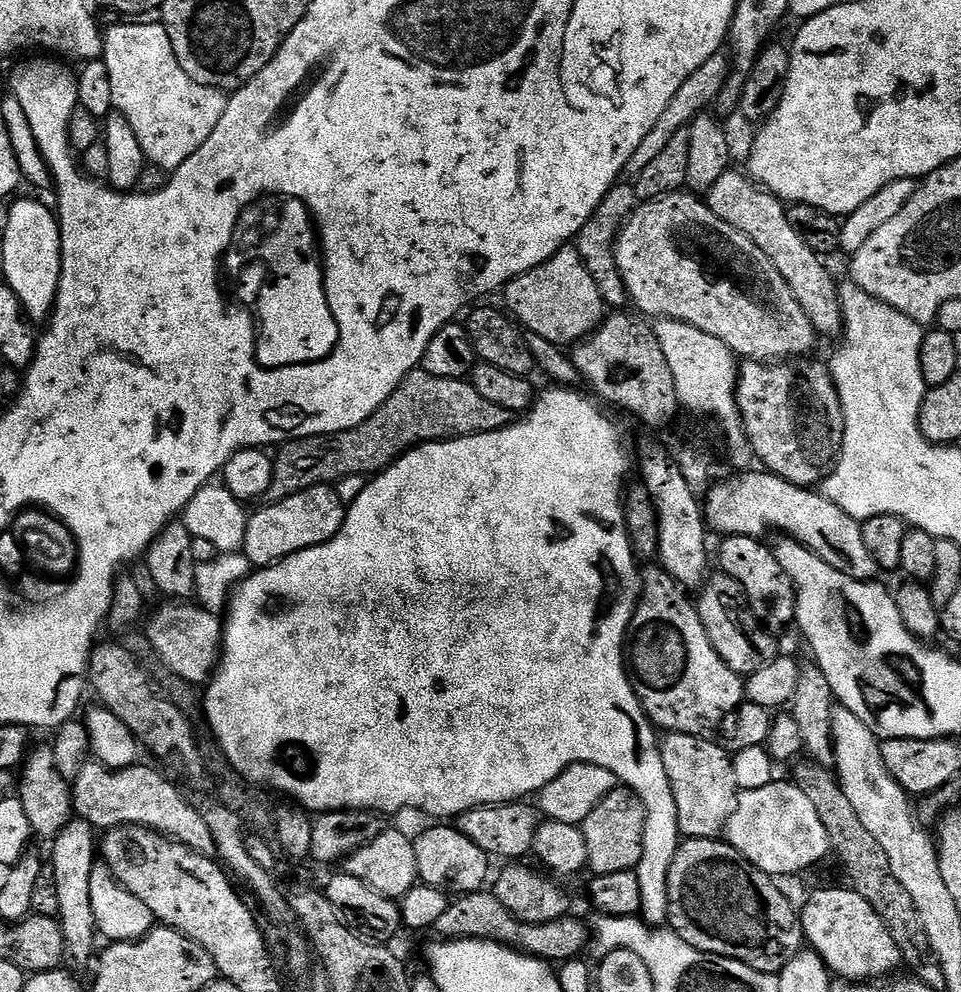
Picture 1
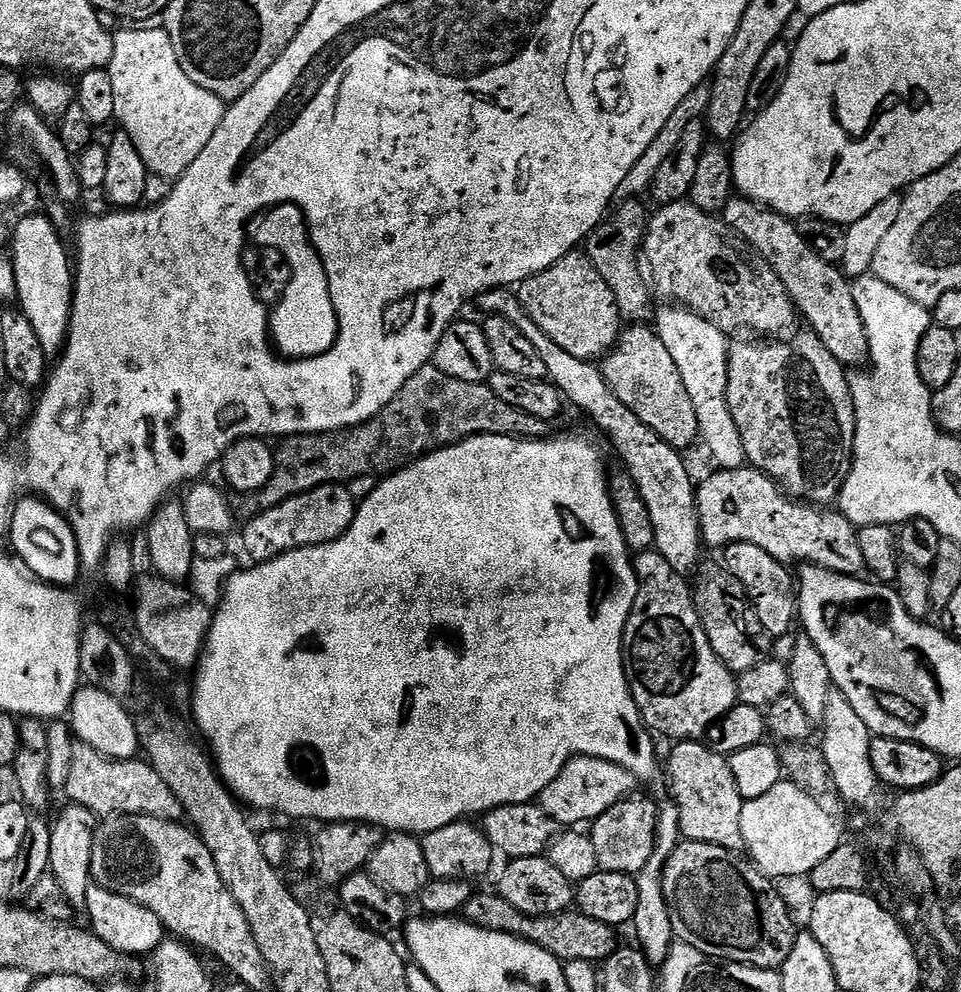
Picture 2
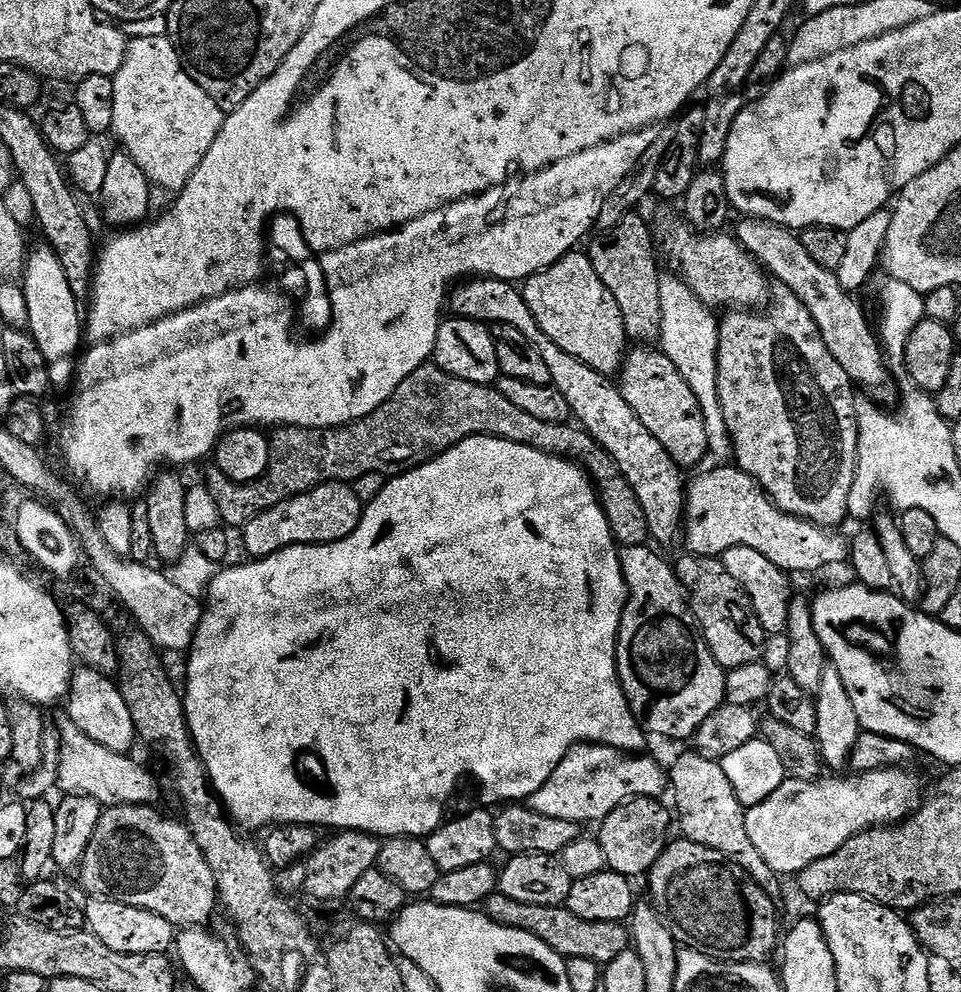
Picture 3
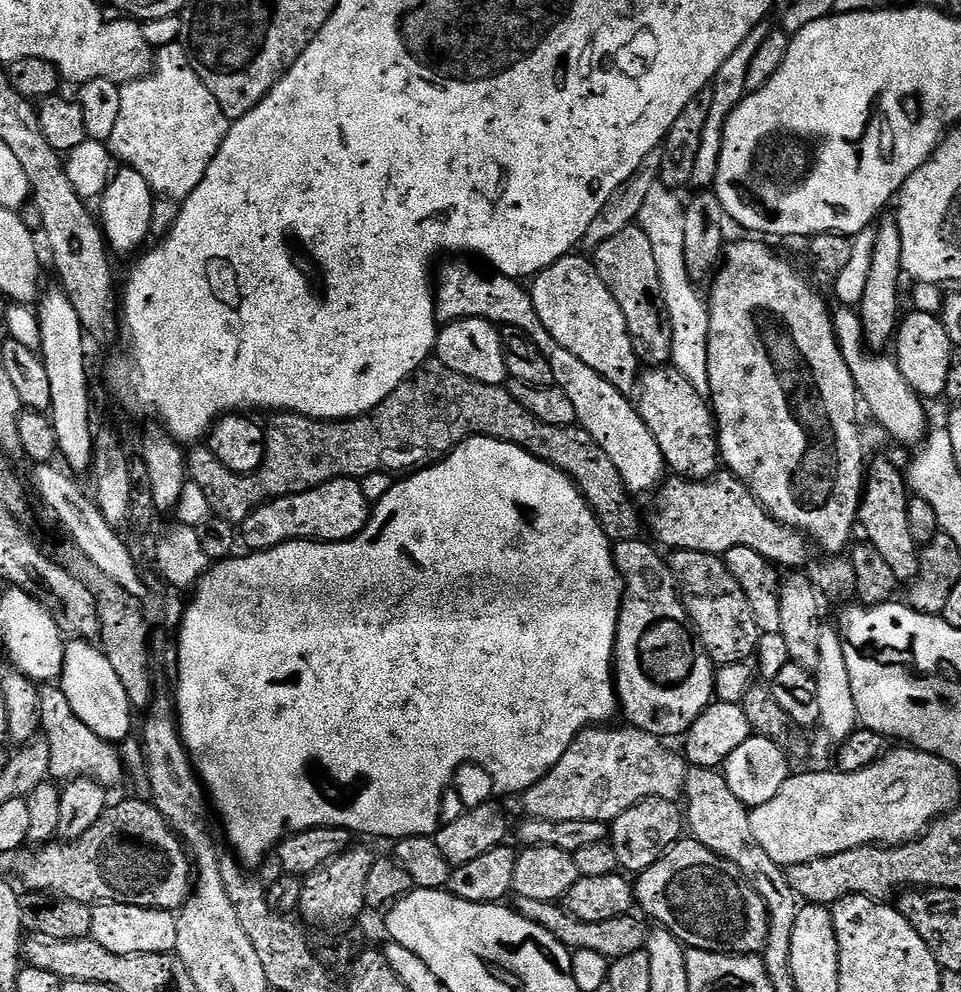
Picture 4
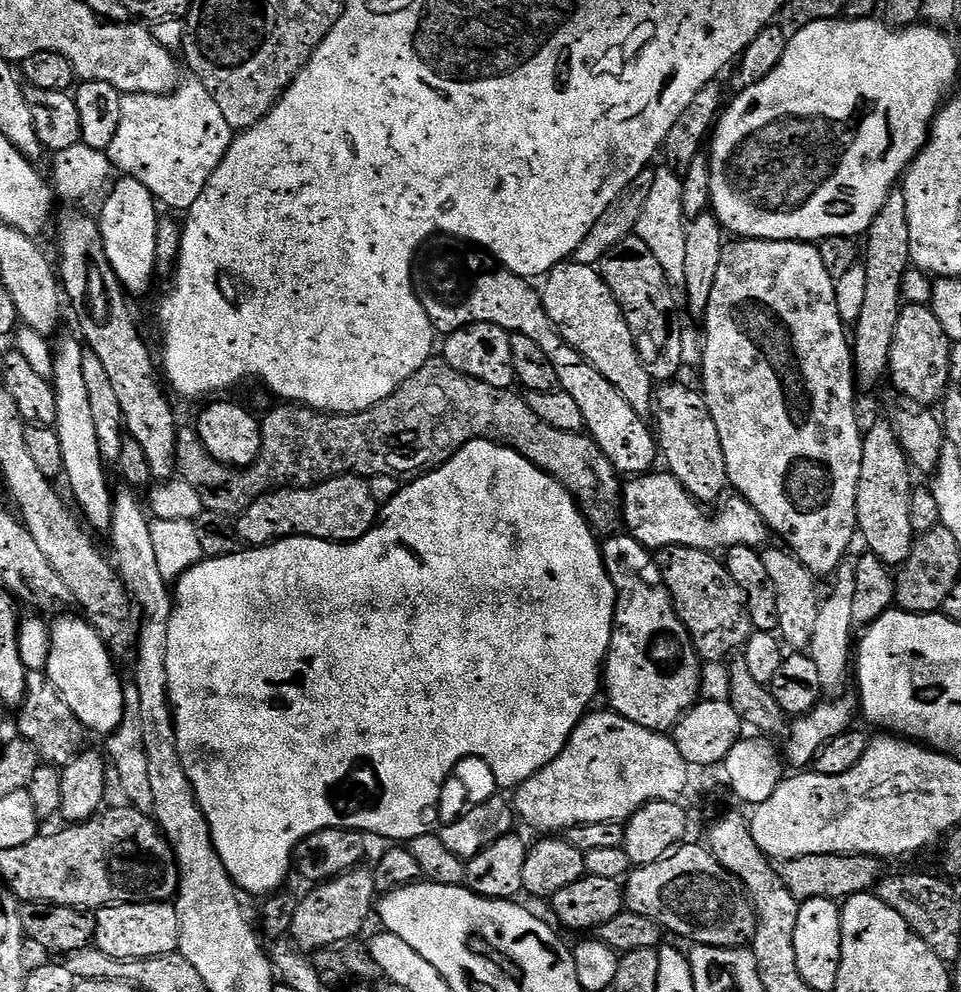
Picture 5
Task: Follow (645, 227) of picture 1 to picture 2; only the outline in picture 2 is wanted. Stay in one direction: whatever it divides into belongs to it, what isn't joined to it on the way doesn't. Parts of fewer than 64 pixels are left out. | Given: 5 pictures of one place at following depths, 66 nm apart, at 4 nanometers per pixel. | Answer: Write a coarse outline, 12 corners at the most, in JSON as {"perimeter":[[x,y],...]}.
{"perimeter":[[692,203],[651,213],[661,301],[725,334],[776,338],[798,313],[768,263]]}

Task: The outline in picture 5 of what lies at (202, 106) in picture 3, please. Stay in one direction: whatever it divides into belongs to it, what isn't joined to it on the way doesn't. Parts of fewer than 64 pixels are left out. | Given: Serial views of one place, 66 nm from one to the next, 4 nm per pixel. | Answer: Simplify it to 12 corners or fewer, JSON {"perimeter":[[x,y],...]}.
{"perimeter":[[206,86],[125,95],[106,152],[187,210],[232,149]]}

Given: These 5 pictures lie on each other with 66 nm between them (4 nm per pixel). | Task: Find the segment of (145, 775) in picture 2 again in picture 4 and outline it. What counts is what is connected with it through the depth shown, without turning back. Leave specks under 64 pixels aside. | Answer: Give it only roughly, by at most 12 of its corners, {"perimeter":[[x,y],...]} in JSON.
{"perimeter":[[40,688],[40,726],[56,782],[124,780],[117,749]]}

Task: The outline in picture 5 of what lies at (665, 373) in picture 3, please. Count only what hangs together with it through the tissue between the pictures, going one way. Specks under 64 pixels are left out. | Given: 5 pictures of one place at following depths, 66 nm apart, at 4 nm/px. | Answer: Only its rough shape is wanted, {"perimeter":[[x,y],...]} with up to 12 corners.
{"perimeter":[[664,382],[654,435],[697,502],[729,491],[703,391]]}

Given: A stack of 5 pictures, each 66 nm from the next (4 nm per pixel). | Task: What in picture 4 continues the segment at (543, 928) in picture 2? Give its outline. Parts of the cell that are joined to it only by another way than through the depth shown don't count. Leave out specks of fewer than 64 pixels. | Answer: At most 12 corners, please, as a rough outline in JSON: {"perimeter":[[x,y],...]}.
{"perimeter":[[517,899],[515,911],[572,952],[611,962],[641,951],[632,914],[582,922],[559,903]]}

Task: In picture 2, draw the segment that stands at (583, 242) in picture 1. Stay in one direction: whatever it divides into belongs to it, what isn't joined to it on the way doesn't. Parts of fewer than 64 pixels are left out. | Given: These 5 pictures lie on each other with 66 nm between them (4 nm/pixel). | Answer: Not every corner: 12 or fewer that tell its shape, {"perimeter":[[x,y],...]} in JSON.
{"perimeter":[[636,198],[586,241],[620,315],[647,321],[654,296],[638,259],[650,219]]}

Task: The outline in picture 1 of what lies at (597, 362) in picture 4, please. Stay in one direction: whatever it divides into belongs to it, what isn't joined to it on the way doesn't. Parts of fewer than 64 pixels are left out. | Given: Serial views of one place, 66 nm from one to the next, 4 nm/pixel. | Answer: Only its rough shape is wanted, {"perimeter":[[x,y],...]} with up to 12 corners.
{"perimeter":[[574,246],[503,289],[517,325],[575,346],[603,324]]}

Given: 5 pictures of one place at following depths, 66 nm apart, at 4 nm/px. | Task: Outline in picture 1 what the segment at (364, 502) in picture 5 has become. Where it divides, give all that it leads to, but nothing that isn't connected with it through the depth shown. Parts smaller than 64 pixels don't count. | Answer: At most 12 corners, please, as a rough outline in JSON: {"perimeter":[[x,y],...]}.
{"perimeter":[[319,484],[253,511],[253,569],[339,534],[346,505]]}

